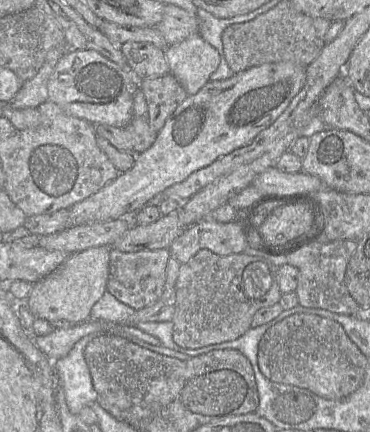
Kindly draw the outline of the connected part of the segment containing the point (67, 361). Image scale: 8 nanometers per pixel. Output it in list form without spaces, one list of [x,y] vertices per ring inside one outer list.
[[[96,333],[81,338],[66,356],[53,361],[58,384],[64,392],[70,412],[75,415],[78,415],[84,406],[97,400],[97,393],[84,357],[85,347],[94,336]]]

